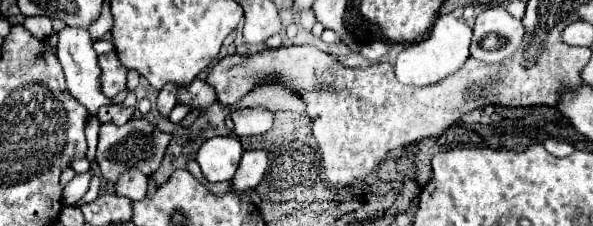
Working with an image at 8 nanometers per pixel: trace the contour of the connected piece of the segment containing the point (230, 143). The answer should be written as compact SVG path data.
M216 136L206 140L196 152L196 162L210 184L232 178L242 158L242 144L236 136Z

